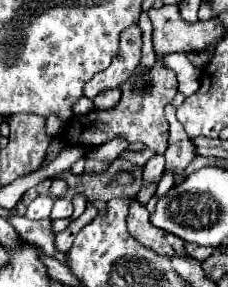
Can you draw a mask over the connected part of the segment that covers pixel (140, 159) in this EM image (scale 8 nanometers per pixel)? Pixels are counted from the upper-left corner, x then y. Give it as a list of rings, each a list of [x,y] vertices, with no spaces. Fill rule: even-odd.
[[[146,148],[145,150],[139,152],[129,152],[128,150],[124,150],[120,155],[120,158],[131,161],[132,163],[138,166],[144,166],[147,161],[155,155],[155,152]]]

